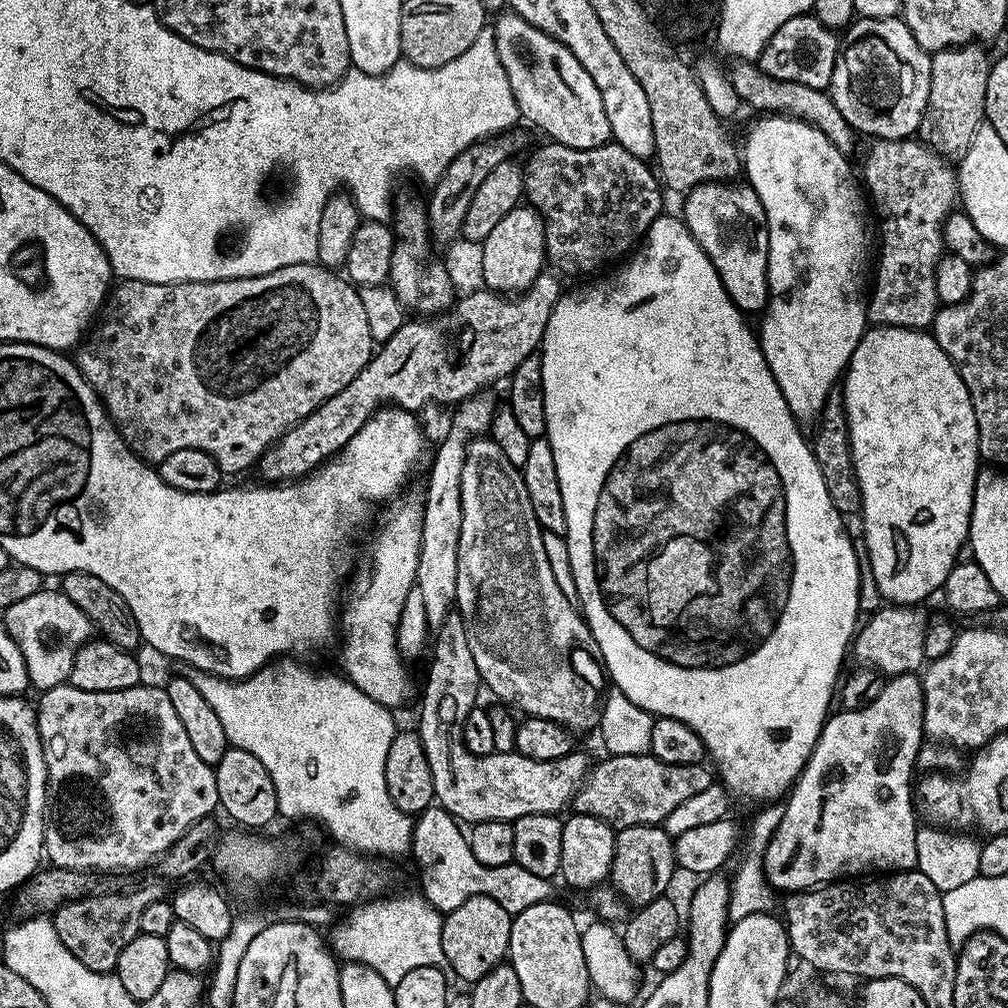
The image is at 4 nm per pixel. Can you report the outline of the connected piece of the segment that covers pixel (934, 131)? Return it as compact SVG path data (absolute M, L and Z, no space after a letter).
M979 43L963 44L960 48L947 48L931 53L930 98L926 102L924 117L920 123L919 139L949 161L959 161L970 150L974 134L985 123L986 82L990 56Z

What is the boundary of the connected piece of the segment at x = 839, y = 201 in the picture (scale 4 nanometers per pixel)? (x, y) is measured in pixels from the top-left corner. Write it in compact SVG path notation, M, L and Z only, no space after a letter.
M775 114L765 115L763 118L757 119L760 120L752 129L748 132L748 137L745 138L744 144L742 140L742 172L746 177L748 175L747 183L751 188L756 191L758 198L762 202L764 207L764 213L766 214L766 222L768 223L768 306L764 309L762 313L762 319L760 328L758 324L758 339L760 342L760 349L762 354L766 358L766 362L770 366L770 374L774 374L774 382L778 382L778 390L782 390L782 398L786 398L786 402L790 406L793 416L796 417L797 421L805 422L804 420L809 420L809 422L815 421L819 417L820 412L824 409L824 403L828 401L828 397L833 395L835 386L837 387L838 381L843 377L850 358L854 354L854 350L858 346L858 342L862 337L864 337L866 329L869 327L870 321L868 319L868 306L866 303L866 280L864 284L864 263L868 260L868 216L864 213L864 204L866 208L866 196L862 191L862 184L859 179L856 180L852 177L852 168L848 165L849 157L838 150L838 146L834 146L830 142L830 138L826 138L826 134L822 134L822 130L818 130L814 126L810 126L806 122L801 120L792 120L789 116L777 116Z

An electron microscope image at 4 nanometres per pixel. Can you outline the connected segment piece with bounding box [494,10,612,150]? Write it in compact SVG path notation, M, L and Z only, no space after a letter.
M511 10L505 13L494 23L496 49L510 78L521 117L548 134L559 147L586 150L609 143L612 131L603 109L602 94L598 94L598 86L594 86L594 78L586 74L582 62L562 42L538 30L526 18Z

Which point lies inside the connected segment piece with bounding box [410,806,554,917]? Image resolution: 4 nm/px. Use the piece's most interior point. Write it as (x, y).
(449, 873)

